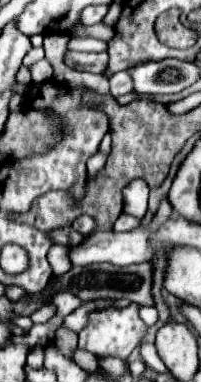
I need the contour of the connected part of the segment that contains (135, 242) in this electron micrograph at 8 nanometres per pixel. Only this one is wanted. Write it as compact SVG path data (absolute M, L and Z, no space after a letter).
M163 197L161 203L159 203L159 211L157 211L157 217L153 219L153 223L149 227L137 227L129 233L115 233L115 231L109 231L109 233L93 233L89 235L89 239L85 243L79 243L75 247L69 247L69 261L71 265L89 265L89 263L111 263L111 265L117 265L117 267L125 267L125 265L133 265L133 263L141 263L141 261L149 261L153 257L153 247L147 245L147 237L153 229L161 227L165 219L169 219L169 211L173 211L171 203Z

